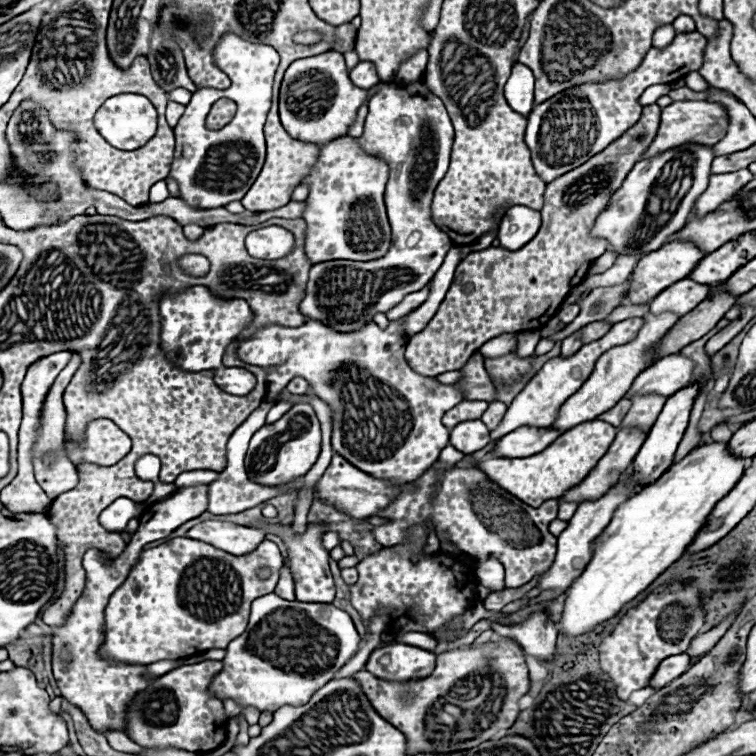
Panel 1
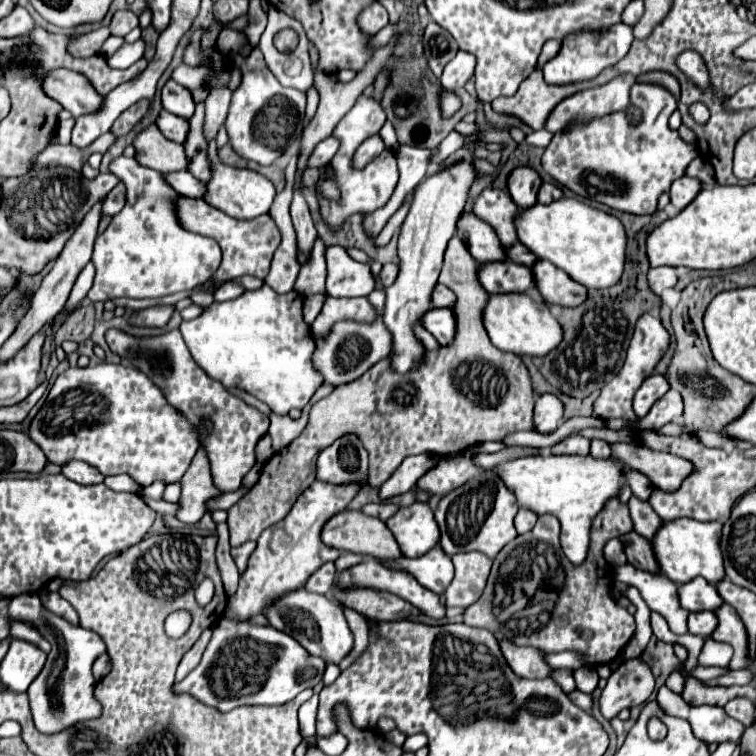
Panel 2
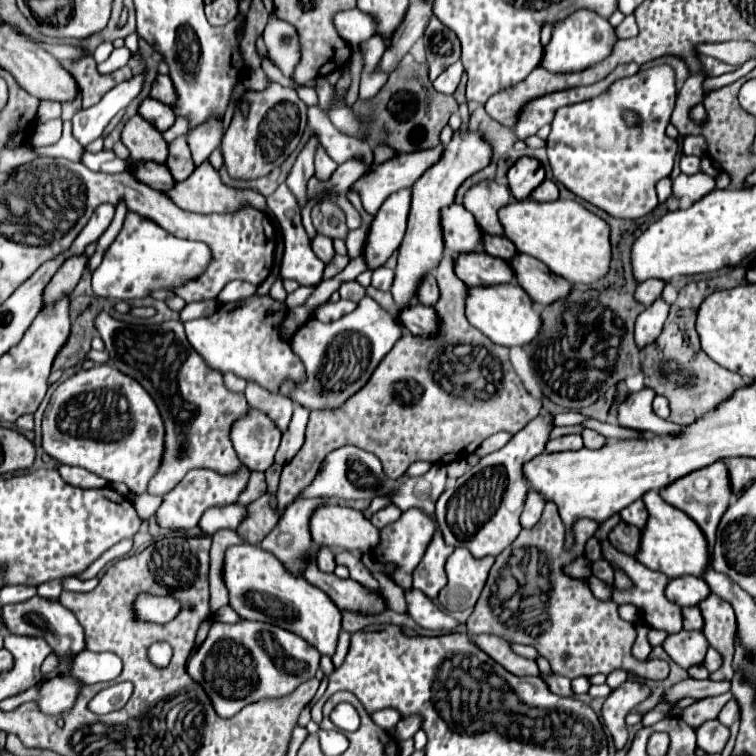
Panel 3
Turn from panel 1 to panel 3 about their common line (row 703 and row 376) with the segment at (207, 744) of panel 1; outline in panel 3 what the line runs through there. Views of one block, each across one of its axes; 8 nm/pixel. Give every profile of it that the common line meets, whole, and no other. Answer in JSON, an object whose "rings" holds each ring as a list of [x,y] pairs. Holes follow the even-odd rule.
{"rings":[[[100,312],[96,328],[106,344],[110,362],[150,392],[166,422],[166,458],[162,460],[162,470],[150,480],[148,494],[168,494],[194,468],[208,468],[222,476],[236,474],[242,462],[232,446],[230,430],[250,406],[242,394],[232,394],[224,388],[222,374],[202,362],[202,356],[188,344],[182,322],[134,326]]]}

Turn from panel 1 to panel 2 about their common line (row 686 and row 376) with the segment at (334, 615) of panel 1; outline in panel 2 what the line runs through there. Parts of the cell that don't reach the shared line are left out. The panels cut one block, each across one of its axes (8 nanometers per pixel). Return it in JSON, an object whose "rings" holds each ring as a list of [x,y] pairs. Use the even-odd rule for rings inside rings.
{"rings":[[[262,286],[260,290],[246,290],[242,296],[228,302],[212,302],[202,316],[194,320],[184,320],[180,324],[180,332],[184,336],[186,346],[190,348],[194,360],[210,378],[222,382],[226,388],[242,388],[258,400],[266,402],[272,412],[288,414],[292,408],[302,410],[312,394],[322,386],[322,376],[312,368],[312,352],[316,348],[310,338],[310,326],[302,318],[302,296],[298,292],[276,294],[270,286]]]}

